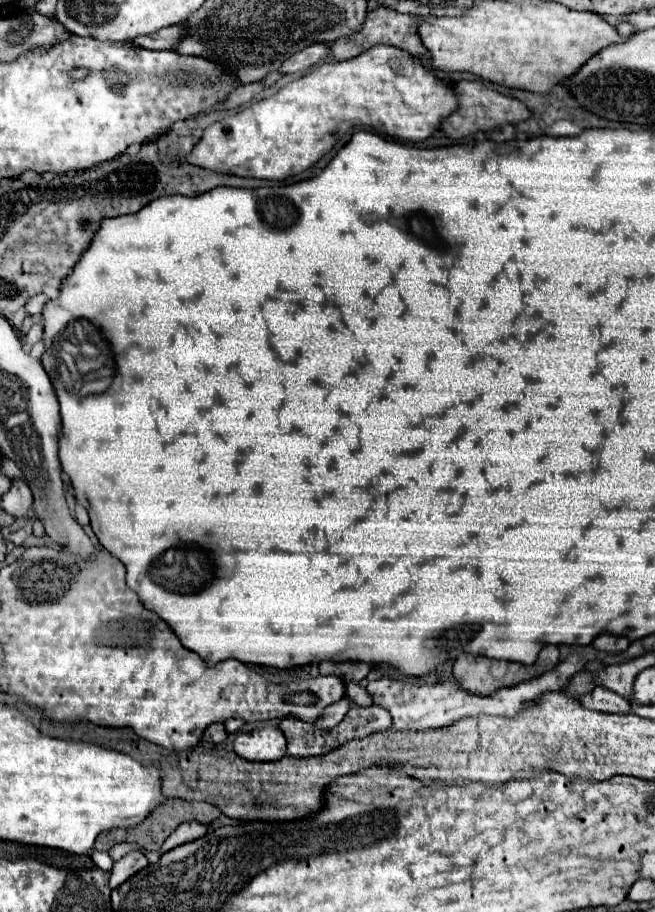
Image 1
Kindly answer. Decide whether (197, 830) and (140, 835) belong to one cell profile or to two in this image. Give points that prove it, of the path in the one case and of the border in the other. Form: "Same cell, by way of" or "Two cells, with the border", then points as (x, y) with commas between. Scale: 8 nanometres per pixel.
Two cells, with the border (159, 852), (160, 847), (162, 847), (162, 845), (164, 844), (164, 841), (166, 841), (166, 839), (181, 824), (187, 822), (200, 822), (211, 824)

